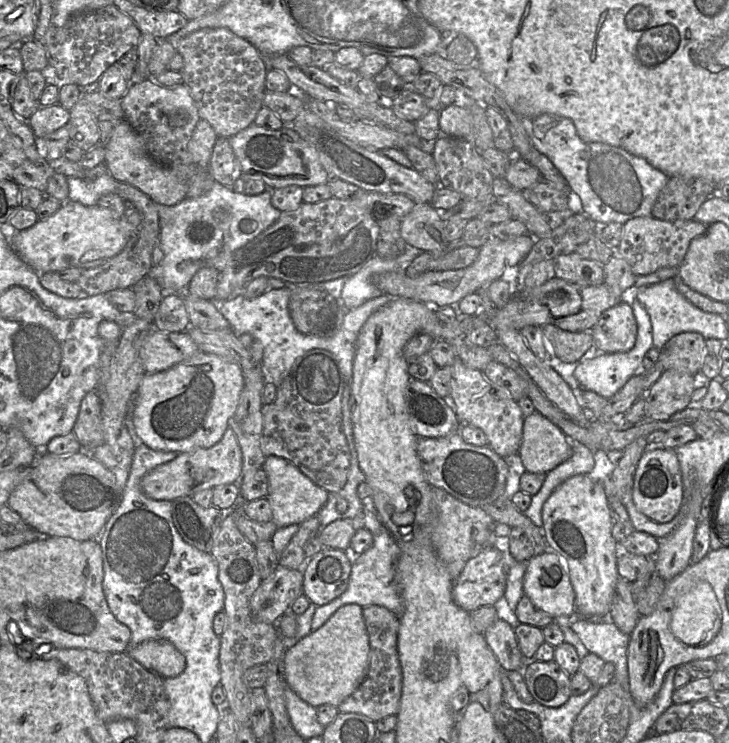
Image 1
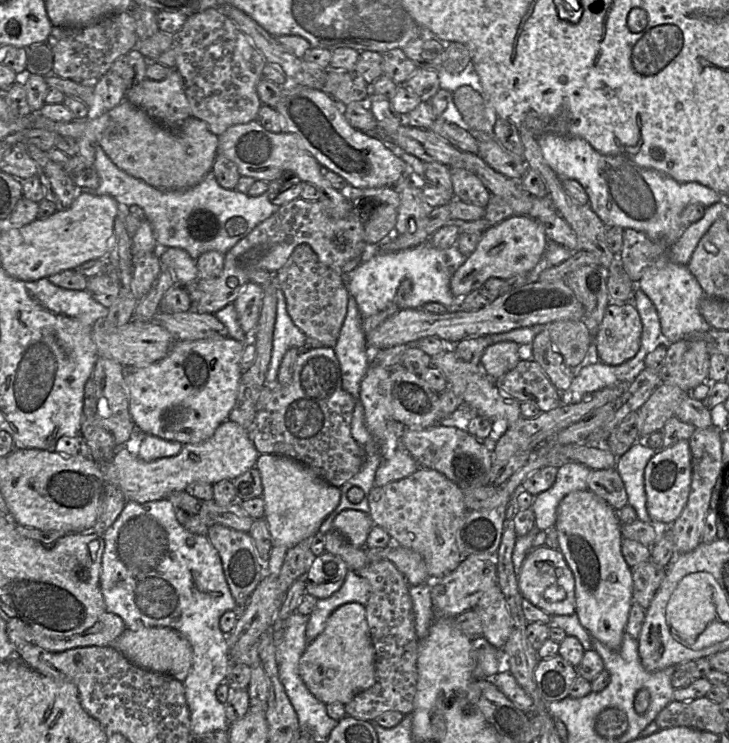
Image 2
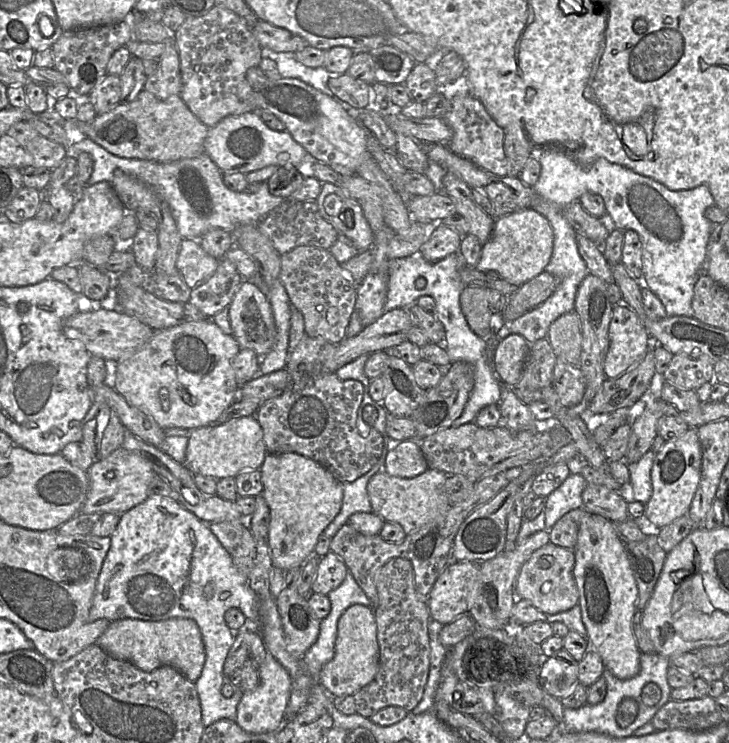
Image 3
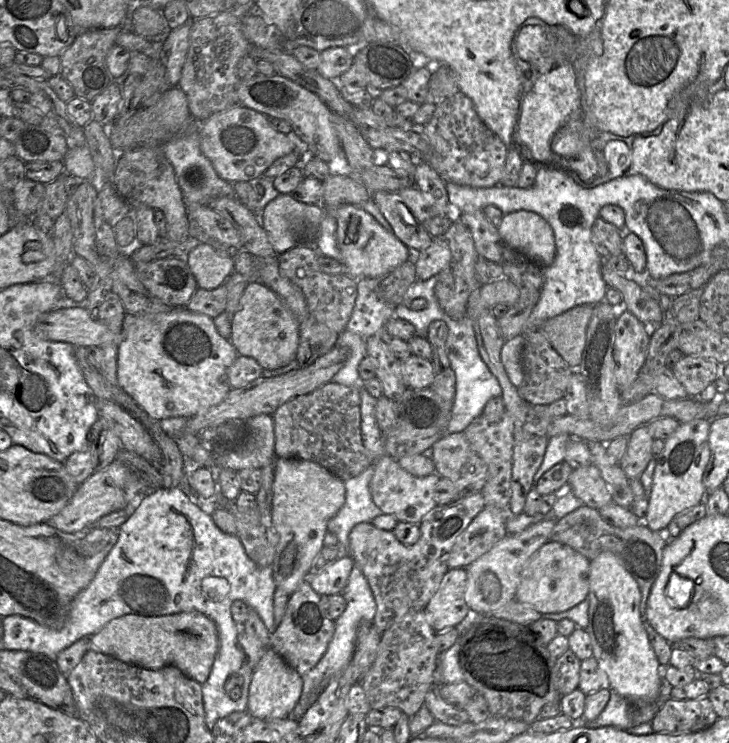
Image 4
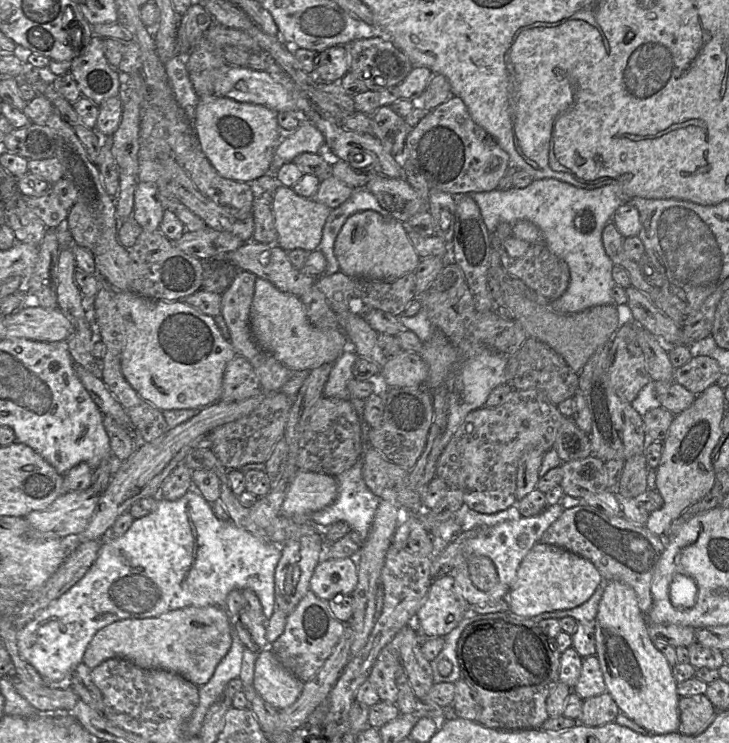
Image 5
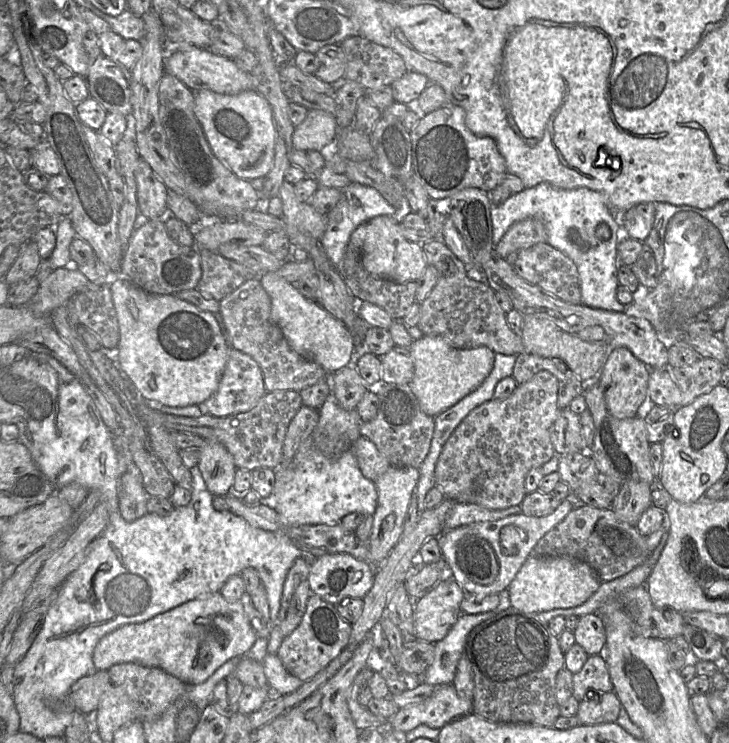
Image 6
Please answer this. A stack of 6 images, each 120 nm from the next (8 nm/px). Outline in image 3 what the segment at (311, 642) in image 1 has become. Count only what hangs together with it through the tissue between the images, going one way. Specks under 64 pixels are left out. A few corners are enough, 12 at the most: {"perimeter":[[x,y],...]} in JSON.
{"perimeter":[[351,605],[338,620],[335,654],[318,683],[332,697],[373,681],[374,611]]}

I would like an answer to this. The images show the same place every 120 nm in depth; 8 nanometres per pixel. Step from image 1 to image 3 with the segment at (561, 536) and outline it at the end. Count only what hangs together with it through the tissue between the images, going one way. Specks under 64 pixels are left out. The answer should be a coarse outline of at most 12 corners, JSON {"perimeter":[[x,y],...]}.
{"perimeter":[[610,520],[580,524],[573,576],[590,649],[640,671],[638,588]]}

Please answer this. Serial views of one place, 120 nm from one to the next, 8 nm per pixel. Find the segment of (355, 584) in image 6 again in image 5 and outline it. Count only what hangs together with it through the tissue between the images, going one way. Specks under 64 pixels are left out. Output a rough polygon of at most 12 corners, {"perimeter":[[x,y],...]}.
{"perimeter":[[352,557],[322,559],[309,588],[319,598],[351,595]]}

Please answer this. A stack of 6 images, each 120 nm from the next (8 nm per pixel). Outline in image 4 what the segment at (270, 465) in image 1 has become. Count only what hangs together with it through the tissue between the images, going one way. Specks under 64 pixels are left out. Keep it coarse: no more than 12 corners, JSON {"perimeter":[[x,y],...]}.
{"perimeter":[[276,457],[272,569],[288,596],[307,579],[344,481]]}

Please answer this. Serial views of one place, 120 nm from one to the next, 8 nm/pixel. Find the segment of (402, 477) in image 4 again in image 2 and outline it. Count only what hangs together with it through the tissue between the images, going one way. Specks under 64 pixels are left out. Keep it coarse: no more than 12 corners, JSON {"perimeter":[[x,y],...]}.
{"perimeter":[[419,467],[374,486],[372,522],[429,578],[465,559],[463,490]]}

